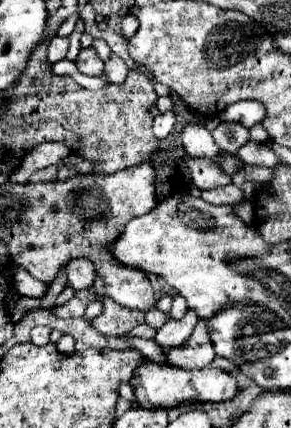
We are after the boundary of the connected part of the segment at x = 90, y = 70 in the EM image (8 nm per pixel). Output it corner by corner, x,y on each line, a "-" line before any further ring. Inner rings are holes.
93,47
82,49
75,64
86,75
100,75
104,71
104,63

